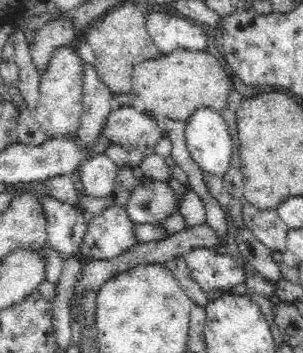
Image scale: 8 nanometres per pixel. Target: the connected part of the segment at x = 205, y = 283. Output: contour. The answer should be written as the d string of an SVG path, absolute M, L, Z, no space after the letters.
M194 248L183 256L192 278L205 293L214 289L229 292L247 279L244 270L230 253L220 254L208 248Z

